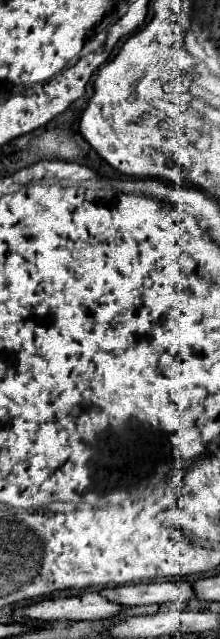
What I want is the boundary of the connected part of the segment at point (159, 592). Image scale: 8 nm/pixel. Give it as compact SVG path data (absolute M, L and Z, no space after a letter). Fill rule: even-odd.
M180 581L122 585L114 589L102 589L100 595L128 607L150 605L150 603L170 603L170 601L190 601L196 597L192 583L180 583Z

